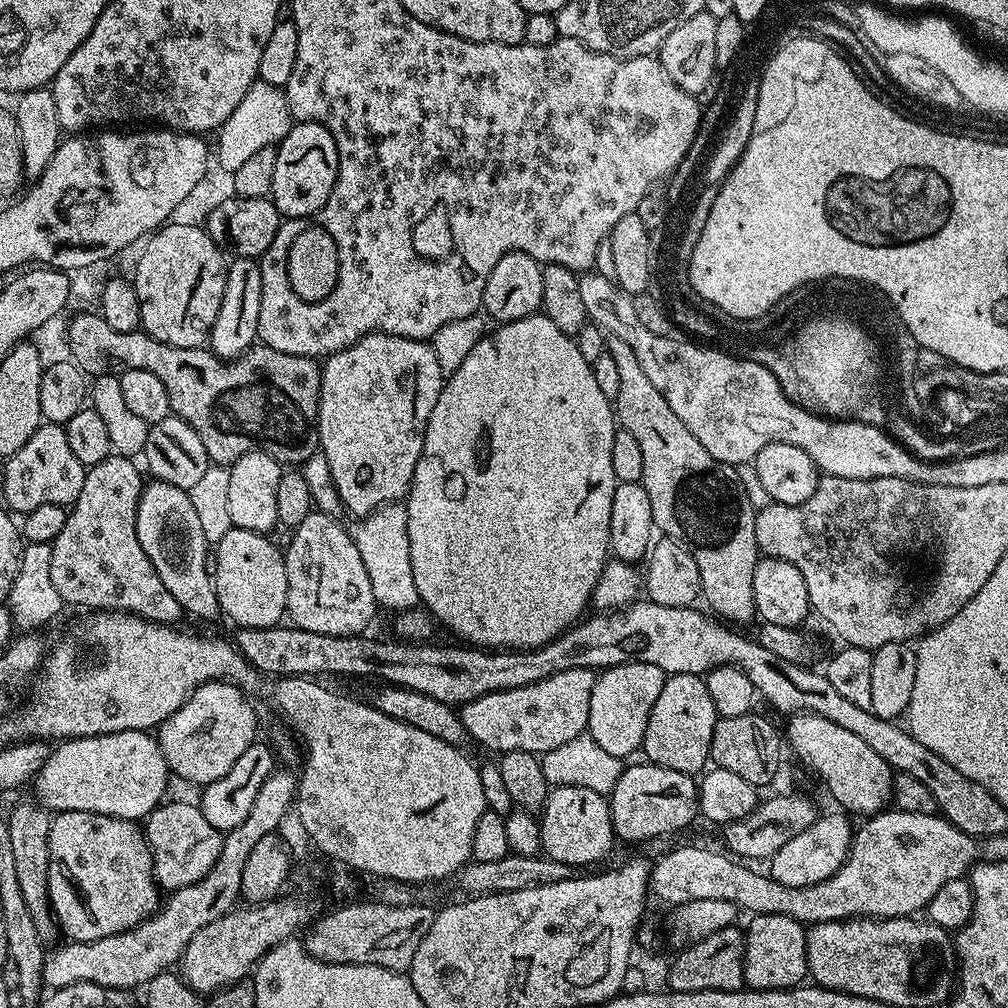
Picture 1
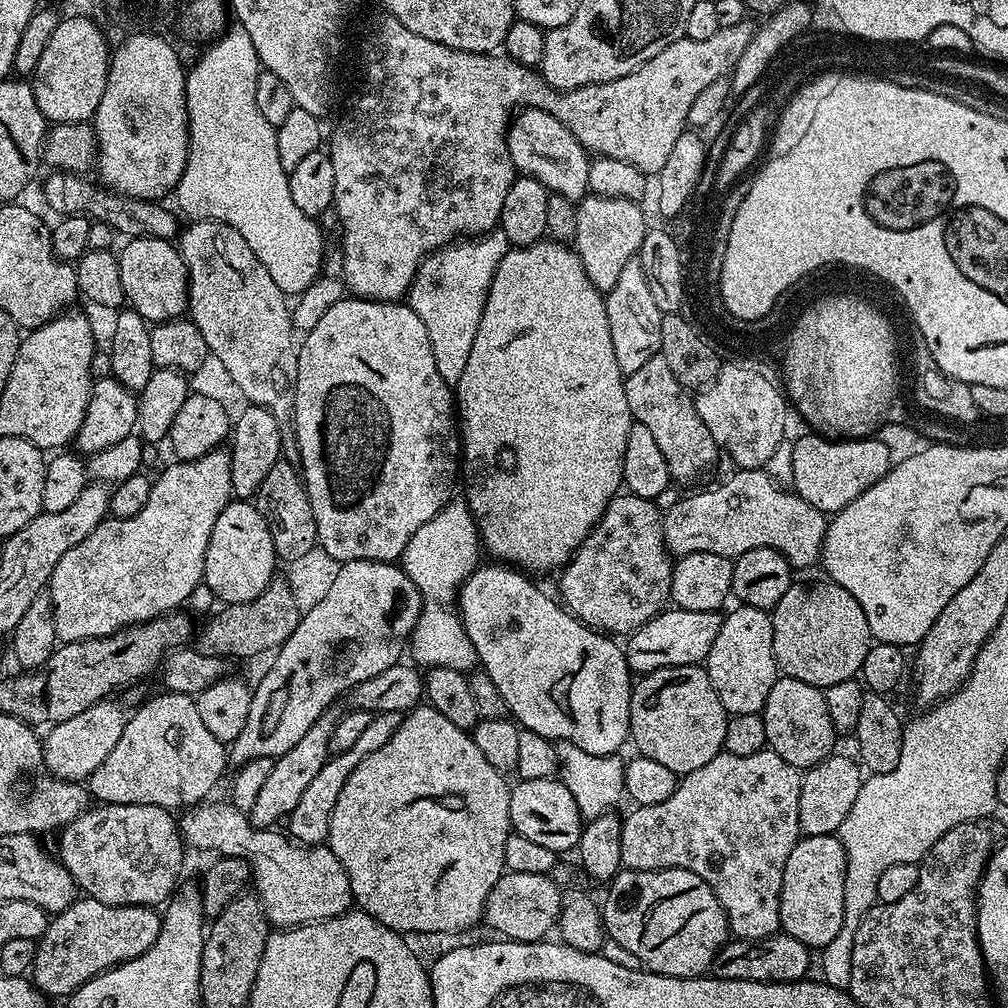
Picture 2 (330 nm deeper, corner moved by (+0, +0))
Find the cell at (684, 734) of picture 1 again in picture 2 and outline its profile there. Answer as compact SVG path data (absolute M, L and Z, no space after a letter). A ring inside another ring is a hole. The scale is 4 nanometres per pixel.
M698 664L666 666L643 673L633 683L628 727L631 743L636 743L635 751L639 755L654 758L654 762L666 766L666 770L675 772L677 777L683 778L698 770L698 766L706 766L710 758L722 751L729 719L730 714L722 706L722 698L718 698L718 690L714 690L714 682L710 682L707 667Z

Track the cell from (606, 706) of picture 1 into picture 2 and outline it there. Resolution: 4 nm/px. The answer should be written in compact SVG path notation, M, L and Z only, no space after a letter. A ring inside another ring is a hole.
M675 606L661 610L653 620L627 637L628 667L633 673L643 674L666 666L703 665L710 654L710 646L714 646L714 638L718 638L721 619L719 611L682 610Z

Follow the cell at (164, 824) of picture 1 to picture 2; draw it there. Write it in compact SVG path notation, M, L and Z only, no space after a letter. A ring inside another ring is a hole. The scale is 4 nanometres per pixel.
M106 804L91 807L59 833L58 859L72 875L77 889L85 897L110 906L160 906L181 883L186 845L177 817L169 809L153 804Z

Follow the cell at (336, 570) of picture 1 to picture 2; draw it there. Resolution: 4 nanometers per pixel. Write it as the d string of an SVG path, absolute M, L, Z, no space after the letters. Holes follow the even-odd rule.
M193 220L181 231L178 237L178 247L188 271L187 315L198 326L198 330L202 330L202 338L206 338L209 353L224 367L224 372L232 379L233 386L240 388L241 394L246 398L245 401L248 404L262 406L266 410L270 410L270 414L274 414L274 418L280 424L280 450L283 459L293 462L299 461L300 451L296 445L296 430L293 424L296 414L296 387L298 386L298 358L296 357L298 344L295 339L292 341L294 329L289 297L285 296L282 290L278 290L278 285L274 282L274 278L270 278L266 266L262 266L262 262L258 262L258 258L254 258L254 250L250 250L250 246L246 246L246 238L242 238L242 234L238 234L238 230L234 230L234 226L226 226L217 220Z

